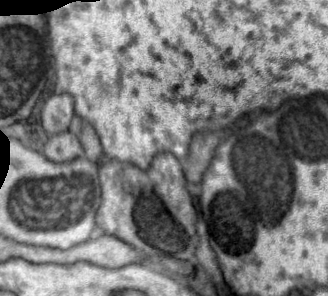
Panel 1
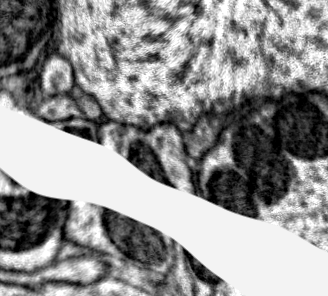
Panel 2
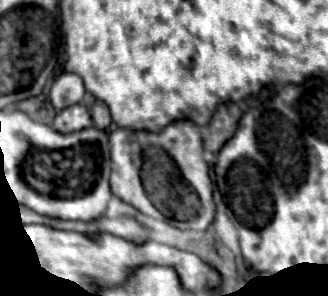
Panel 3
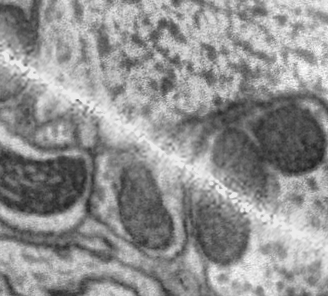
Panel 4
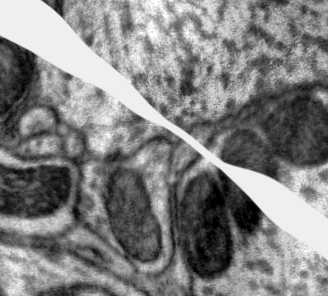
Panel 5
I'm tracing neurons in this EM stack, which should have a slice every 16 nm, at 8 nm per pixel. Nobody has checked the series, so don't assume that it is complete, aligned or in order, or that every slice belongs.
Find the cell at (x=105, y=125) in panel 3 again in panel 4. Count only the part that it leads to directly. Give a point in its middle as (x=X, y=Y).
(x=87, y=136)

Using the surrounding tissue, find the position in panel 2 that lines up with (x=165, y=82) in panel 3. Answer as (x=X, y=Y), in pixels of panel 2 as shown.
(x=153, y=87)

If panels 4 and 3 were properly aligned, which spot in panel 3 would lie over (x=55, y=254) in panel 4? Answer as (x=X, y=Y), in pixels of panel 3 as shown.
(x=86, y=239)

